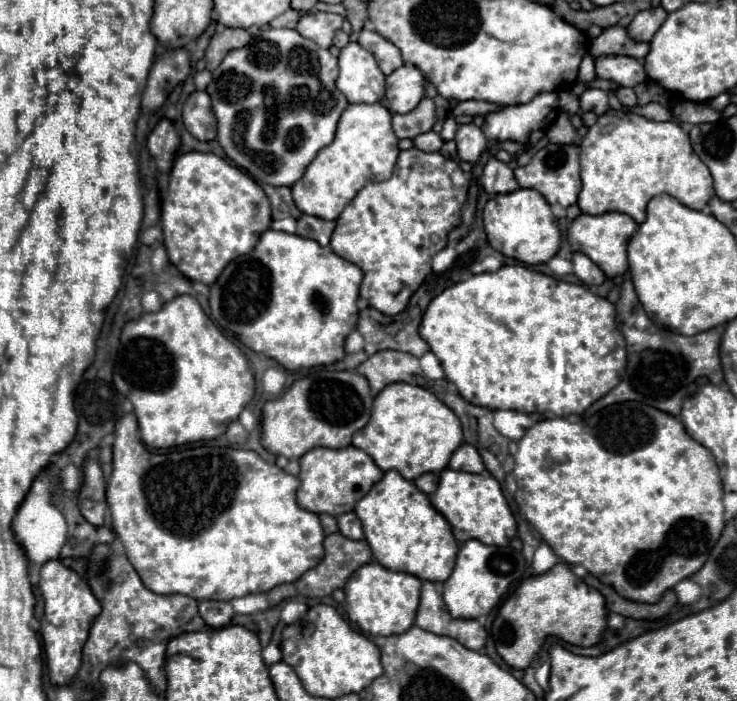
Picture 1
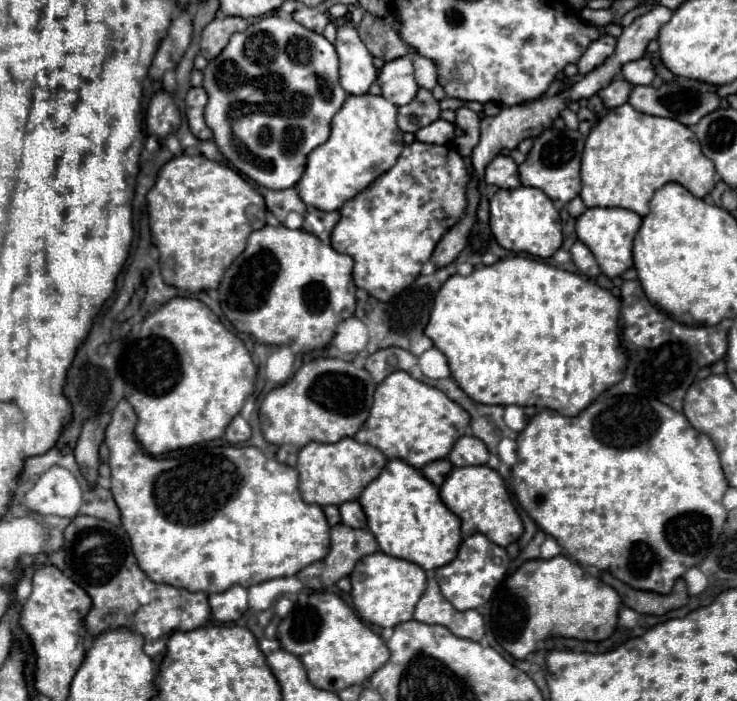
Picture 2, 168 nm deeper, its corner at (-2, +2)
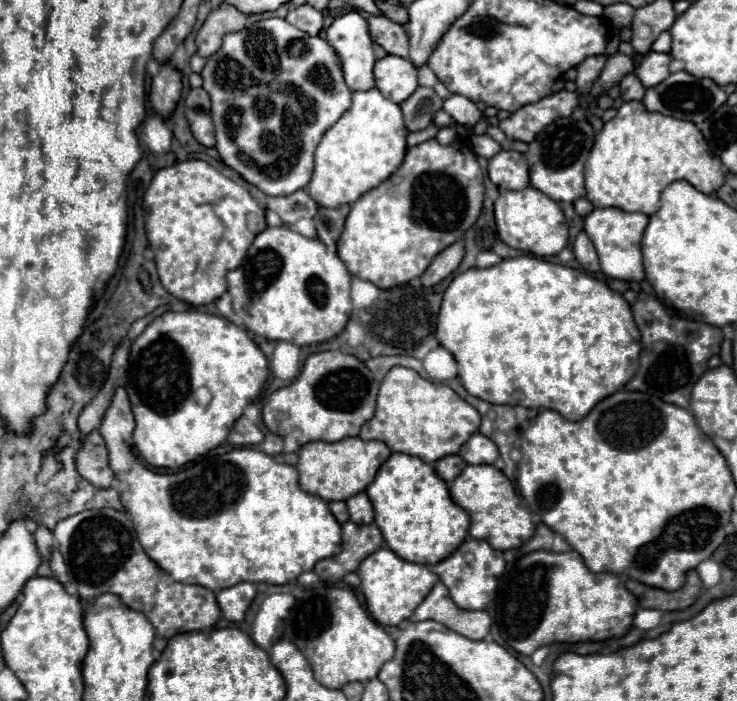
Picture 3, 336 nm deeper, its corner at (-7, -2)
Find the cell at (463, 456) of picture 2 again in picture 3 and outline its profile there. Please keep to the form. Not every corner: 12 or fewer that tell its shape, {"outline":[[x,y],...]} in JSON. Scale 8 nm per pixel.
{"outline":[[475,432],[459,454],[467,464],[493,464],[499,456],[493,440]]}

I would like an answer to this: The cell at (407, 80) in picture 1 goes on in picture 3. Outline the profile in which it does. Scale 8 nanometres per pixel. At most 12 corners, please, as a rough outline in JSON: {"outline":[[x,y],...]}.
{"outline":[[387,54],[377,60],[375,86],[397,104],[417,88],[411,60]]}

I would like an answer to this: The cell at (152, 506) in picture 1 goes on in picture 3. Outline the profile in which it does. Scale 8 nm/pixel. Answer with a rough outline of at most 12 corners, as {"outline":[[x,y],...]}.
{"outline":[[119,386],[101,418],[141,546],[213,592],[341,552],[295,466],[253,448],[157,474]]}

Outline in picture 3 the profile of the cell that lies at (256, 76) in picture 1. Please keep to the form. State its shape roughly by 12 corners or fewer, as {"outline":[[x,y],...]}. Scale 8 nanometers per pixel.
{"outline":[[283,18],[223,36],[203,88],[221,160],[305,188],[351,106],[333,48]]}

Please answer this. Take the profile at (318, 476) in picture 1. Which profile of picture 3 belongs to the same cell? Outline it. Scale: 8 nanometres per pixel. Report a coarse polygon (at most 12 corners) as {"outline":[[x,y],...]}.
{"outline":[[359,436],[307,442],[299,484],[327,502],[363,492],[391,450]]}

